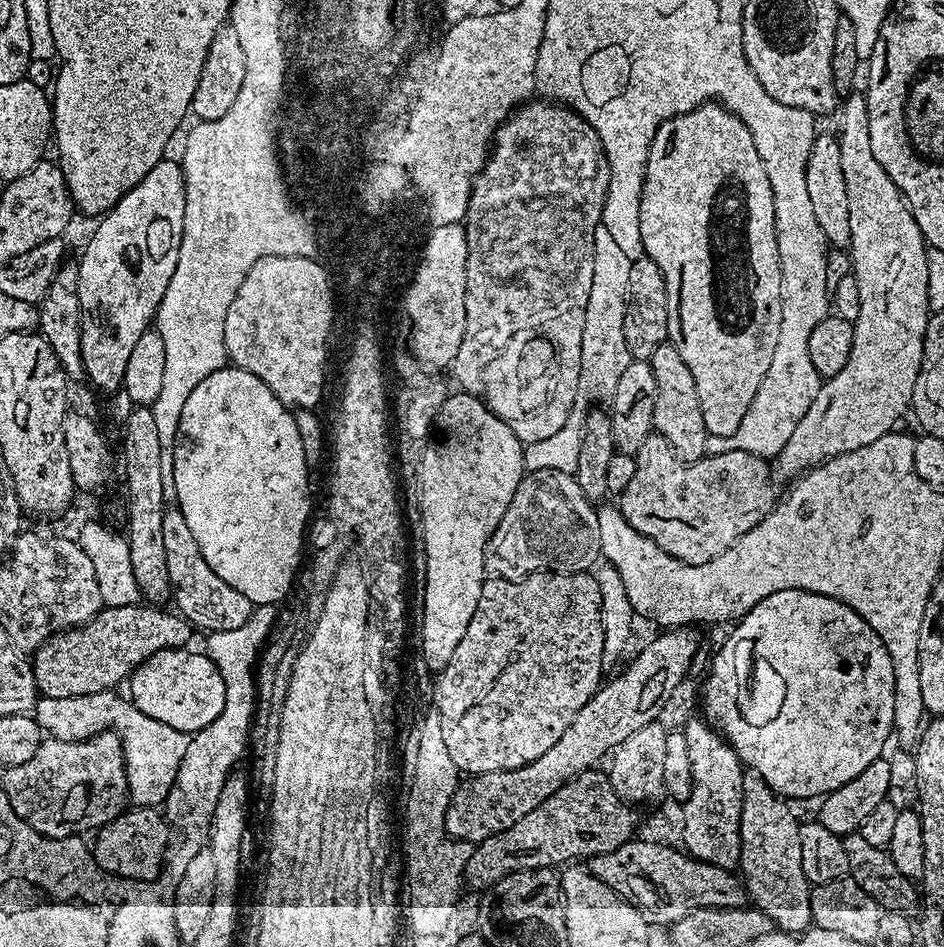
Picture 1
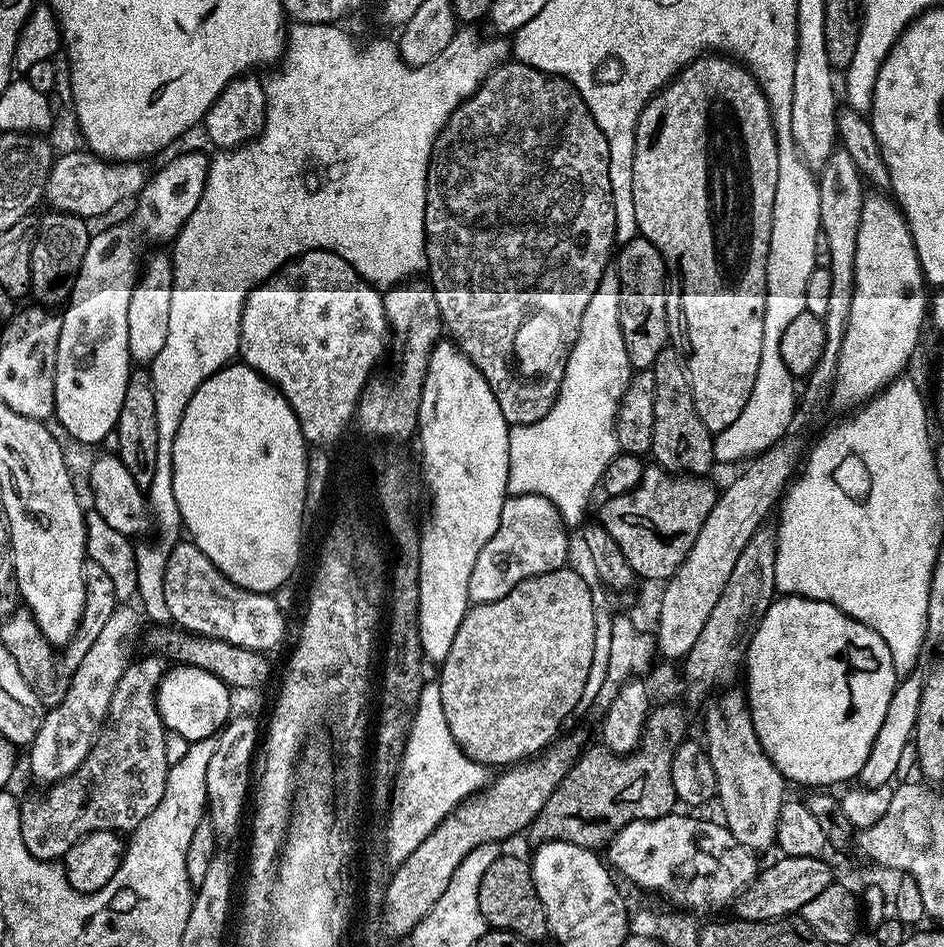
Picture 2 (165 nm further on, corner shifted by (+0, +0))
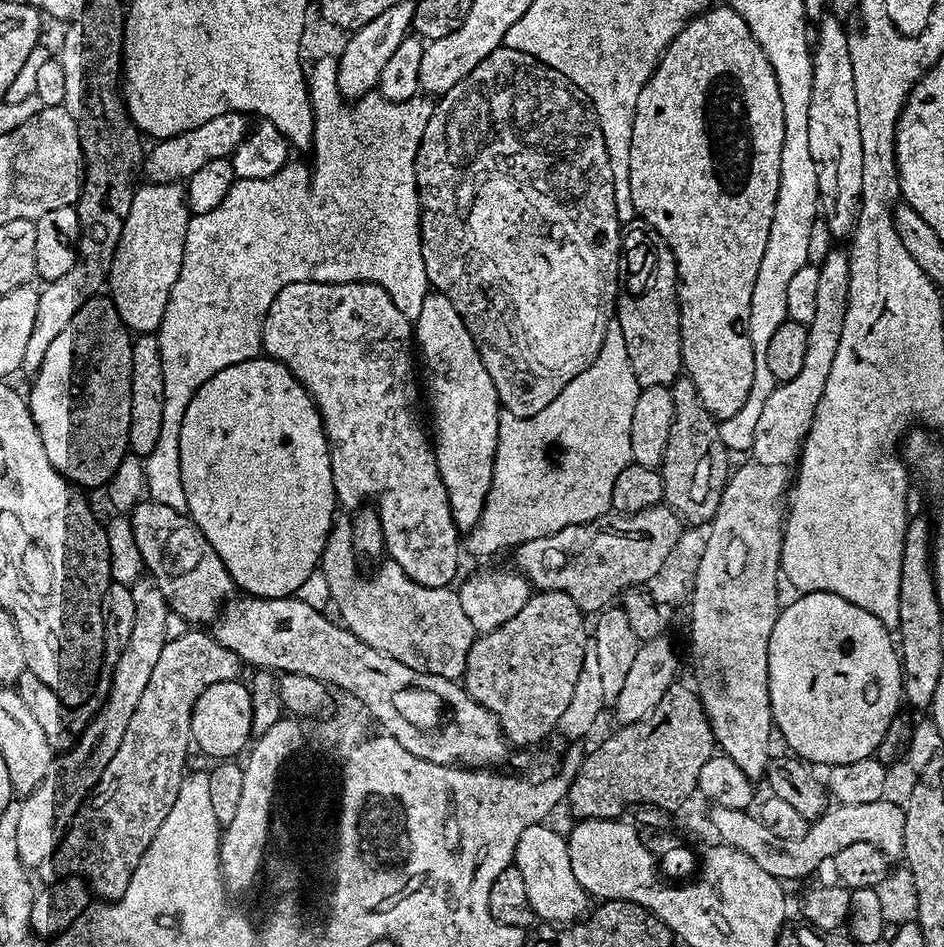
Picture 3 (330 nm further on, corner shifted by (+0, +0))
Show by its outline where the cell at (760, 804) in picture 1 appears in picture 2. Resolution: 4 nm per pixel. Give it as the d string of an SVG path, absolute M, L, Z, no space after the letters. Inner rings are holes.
M732 690L721 691L715 697L717 700L709 706L704 716L703 736L710 766L714 766L718 805L724 811L722 820L730 834L734 834L734 838L738 838L738 842L747 848L771 849L776 843L776 831L780 828L780 811L786 799L786 781L758 738L748 709L747 695L743 691L728 691Z

